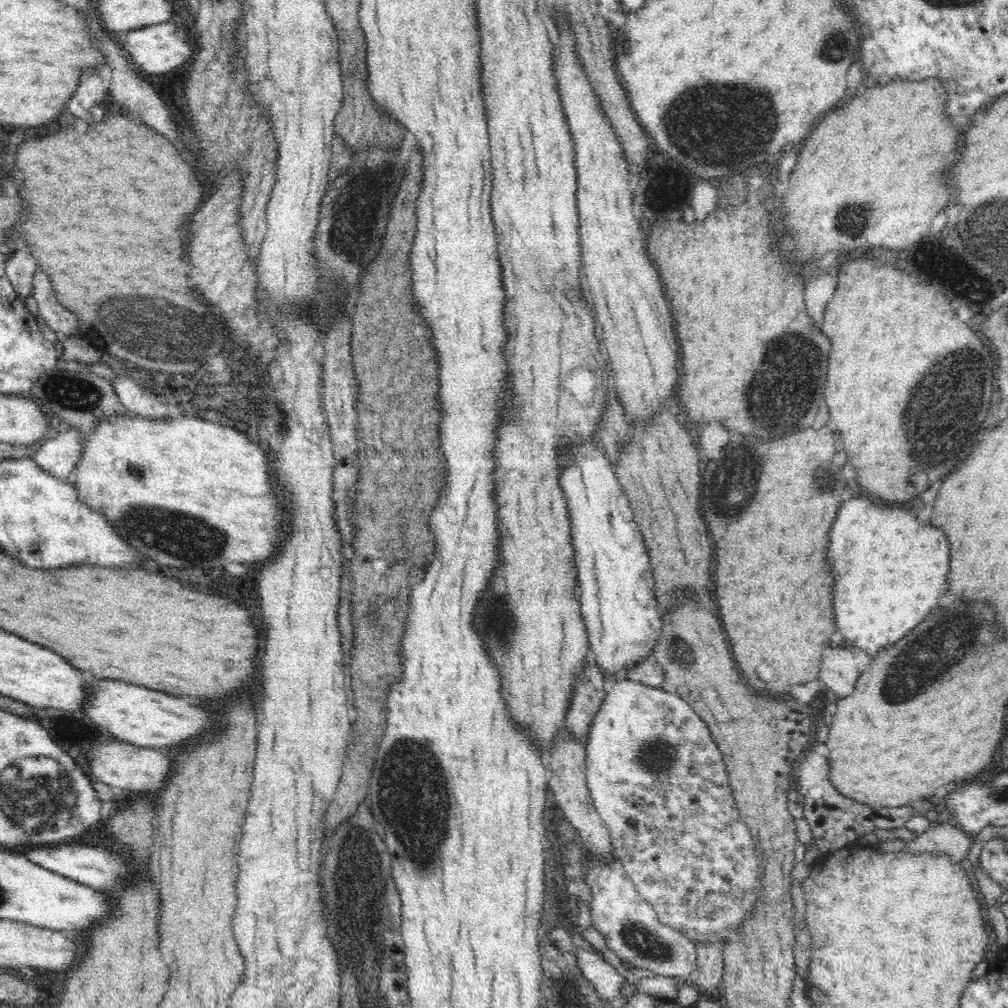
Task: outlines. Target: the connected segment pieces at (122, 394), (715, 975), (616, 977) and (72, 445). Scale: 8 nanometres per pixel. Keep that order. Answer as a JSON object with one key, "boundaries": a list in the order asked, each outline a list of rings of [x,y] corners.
{"boundaries":[[[[117,371],[117,377],[111,380],[111,384],[120,402],[130,414],[140,415],[146,419],[163,419],[170,416],[165,402],[158,399],[154,393],[149,392],[142,384],[136,383],[125,372]]],[[[704,941],[696,943],[697,968],[686,976],[686,984],[698,987],[703,995],[720,996],[723,982],[723,944],[722,941]]],[[[579,948],[575,955],[581,975],[592,983],[597,995],[603,1000],[613,999],[620,994],[622,986],[626,986],[624,978],[596,949],[588,951]]],[[[70,428],[56,438],[48,439],[44,444],[35,447],[32,459],[44,472],[58,479],[65,479],[72,474],[81,457],[82,439],[82,431]]]]}

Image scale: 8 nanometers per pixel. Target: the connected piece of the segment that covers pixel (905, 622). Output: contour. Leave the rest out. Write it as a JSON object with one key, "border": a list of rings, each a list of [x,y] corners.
{"border":[[[852,498],[844,502],[838,510],[836,524],[830,530],[828,542],[828,562],[836,578],[834,584],[834,618],[844,640],[854,644],[871,658],[882,648],[888,648],[912,632],[920,622],[928,618],[936,600],[946,584],[946,574],[950,568],[950,546],[946,534],[930,524],[918,524],[914,508],[882,508],[881,501],[872,498]]]}

